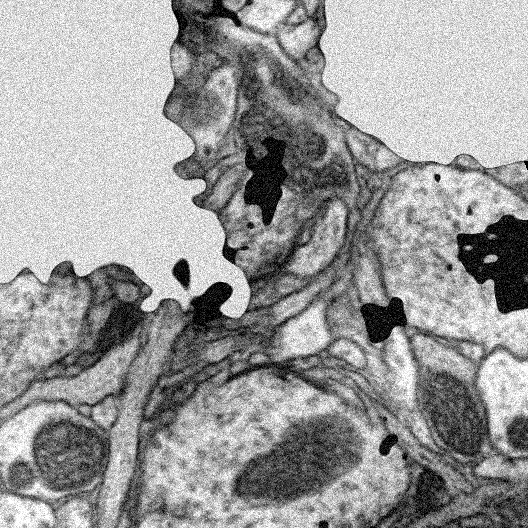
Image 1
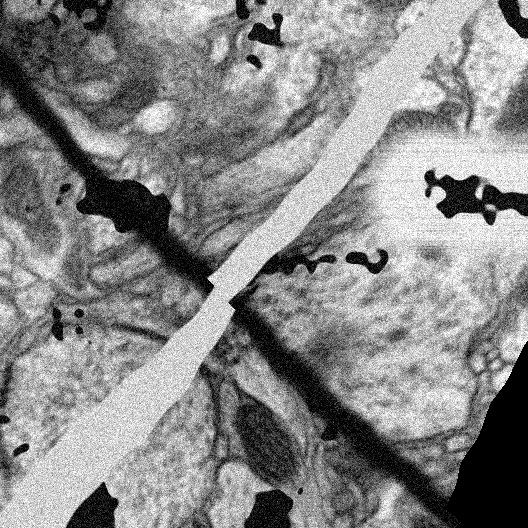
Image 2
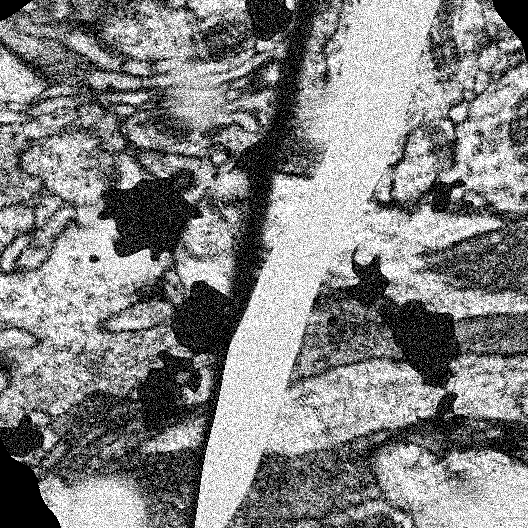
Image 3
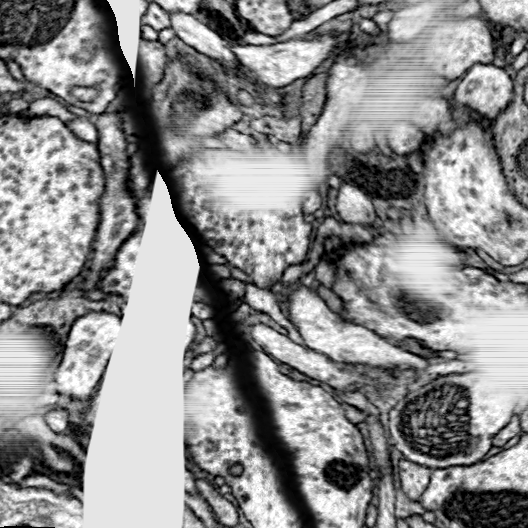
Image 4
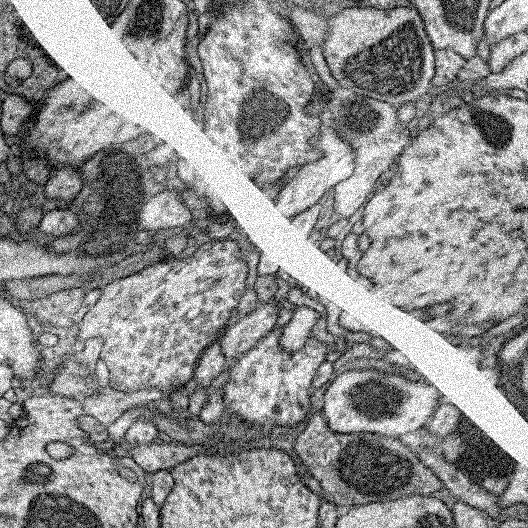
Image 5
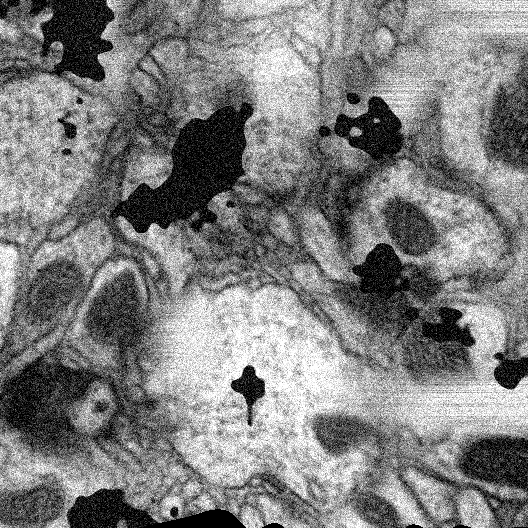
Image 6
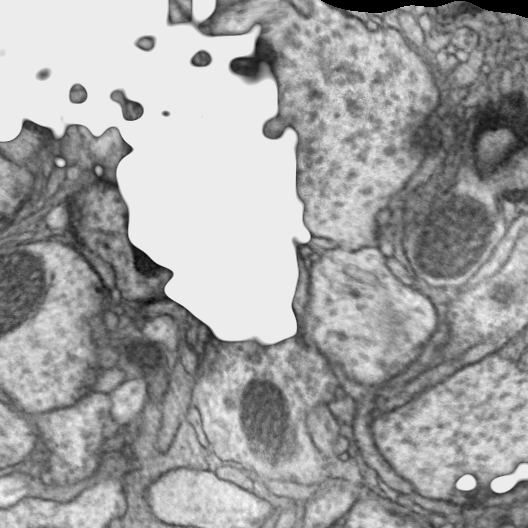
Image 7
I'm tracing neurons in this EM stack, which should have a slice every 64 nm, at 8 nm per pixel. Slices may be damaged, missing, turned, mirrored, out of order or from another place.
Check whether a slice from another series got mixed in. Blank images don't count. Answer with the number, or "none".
3

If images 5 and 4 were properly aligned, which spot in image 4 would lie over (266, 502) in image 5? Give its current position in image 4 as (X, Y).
(30, 246)

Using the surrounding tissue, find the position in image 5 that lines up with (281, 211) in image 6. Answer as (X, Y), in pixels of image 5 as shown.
(256, 265)

